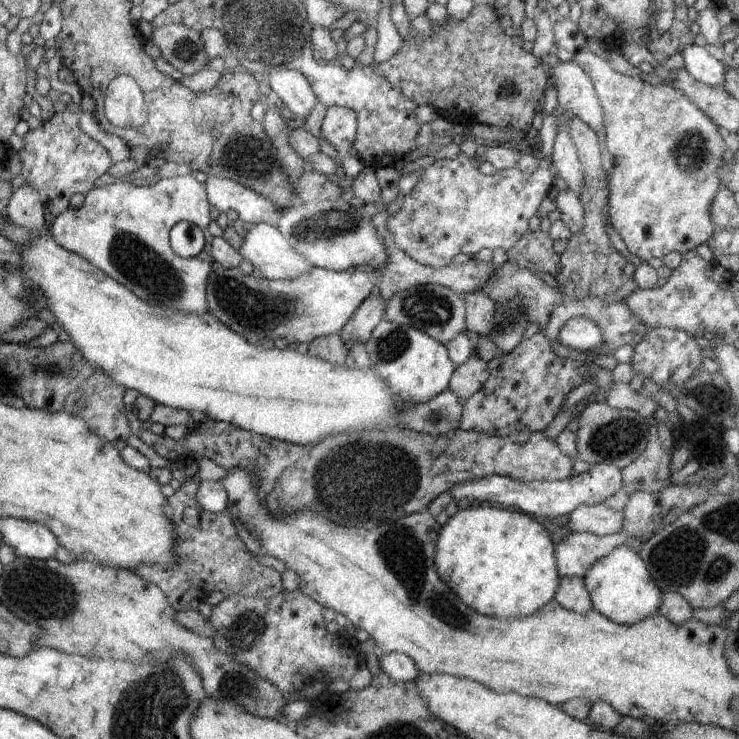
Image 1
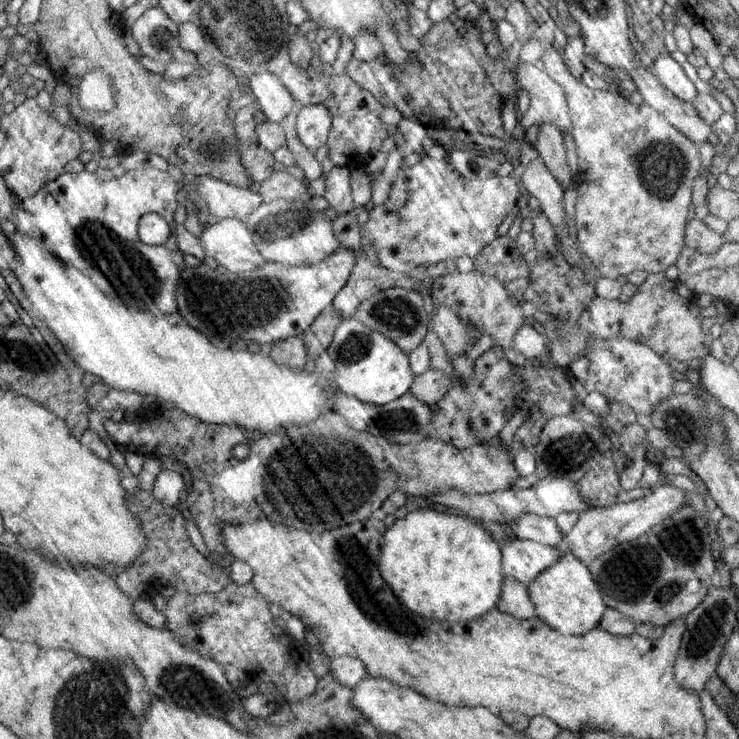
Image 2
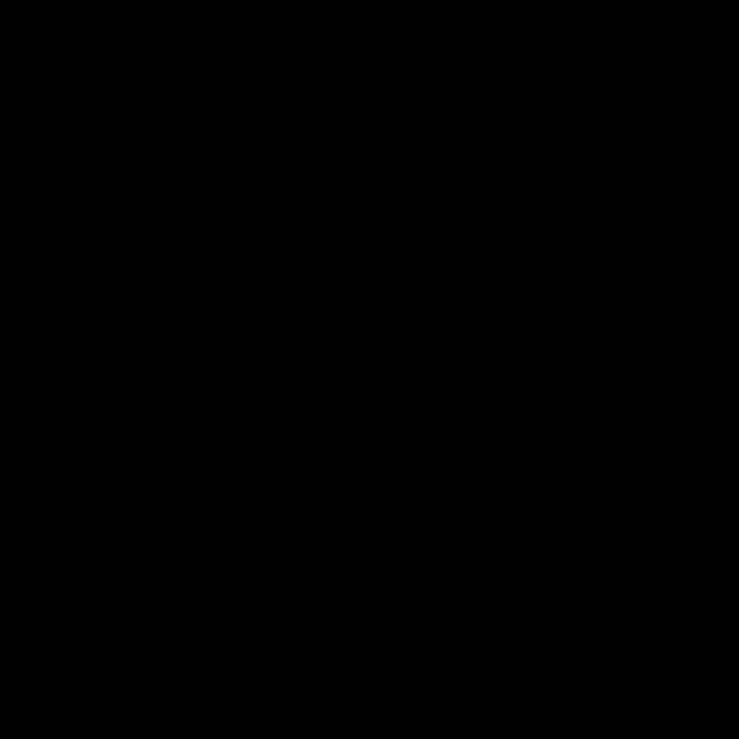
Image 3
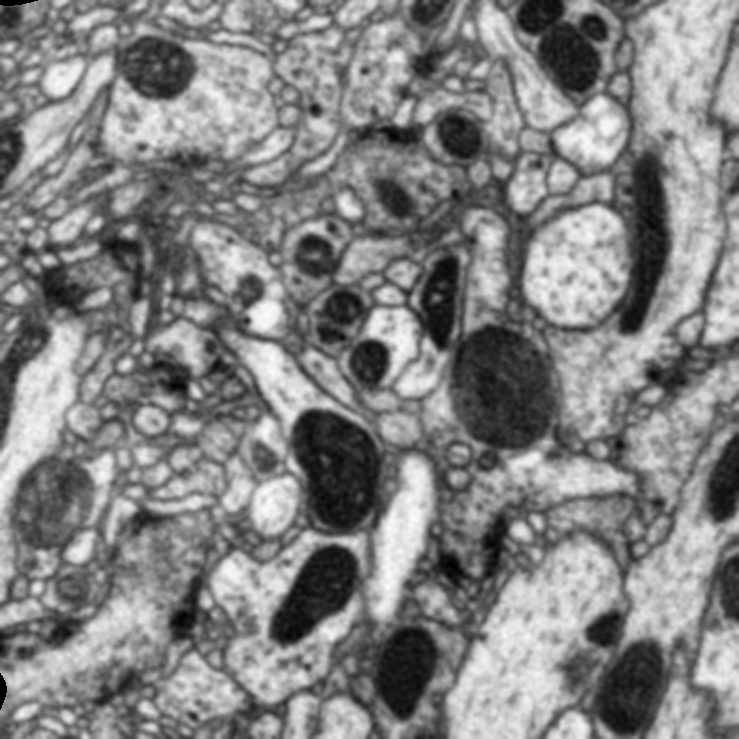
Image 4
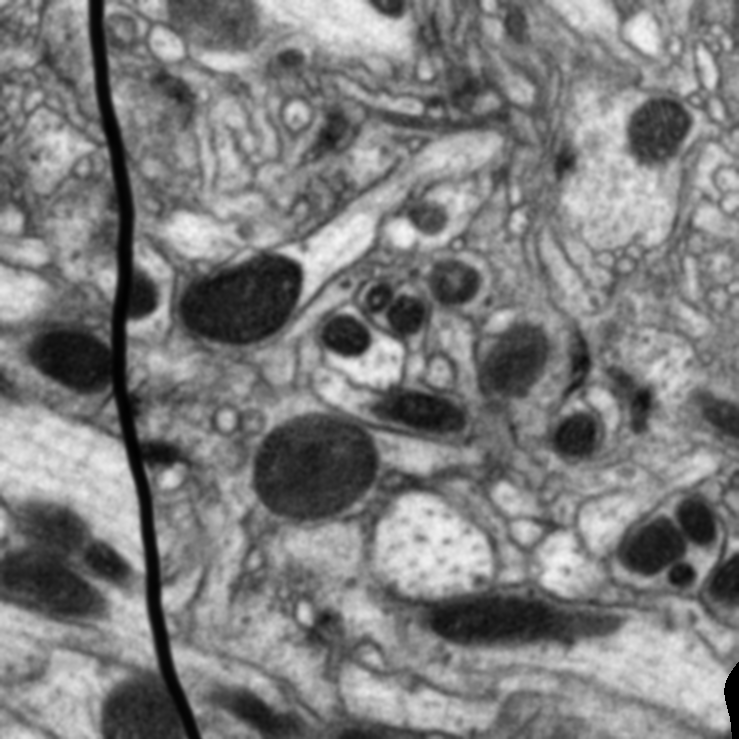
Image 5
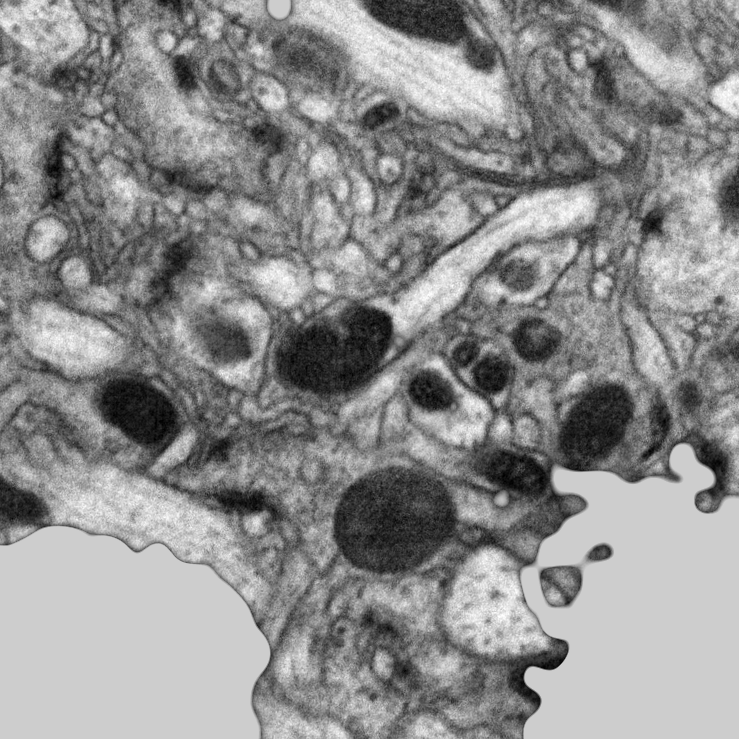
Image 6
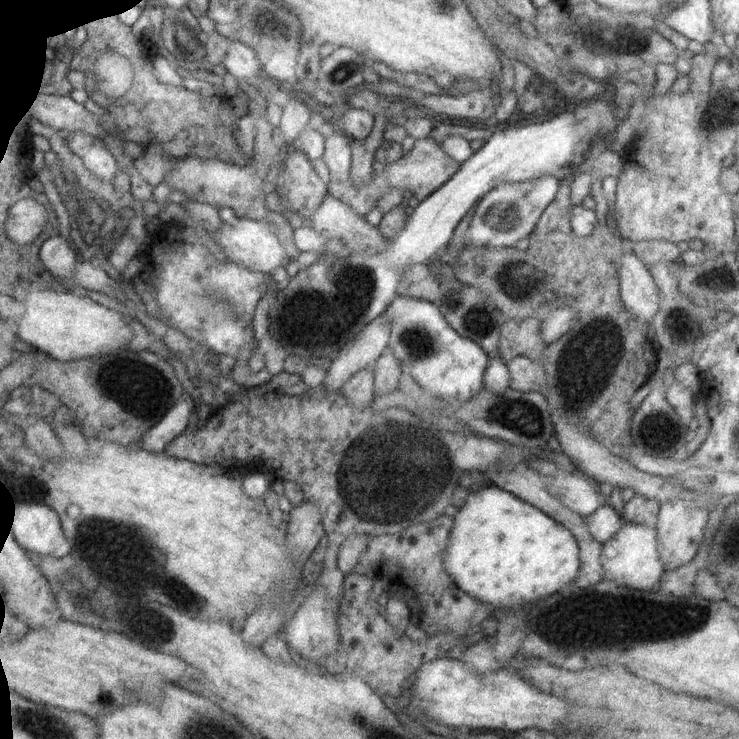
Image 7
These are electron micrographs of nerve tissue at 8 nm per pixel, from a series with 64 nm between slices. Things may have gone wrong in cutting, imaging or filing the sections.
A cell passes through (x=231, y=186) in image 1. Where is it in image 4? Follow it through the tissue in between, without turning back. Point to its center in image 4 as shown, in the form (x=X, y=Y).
(x=241, y=483)

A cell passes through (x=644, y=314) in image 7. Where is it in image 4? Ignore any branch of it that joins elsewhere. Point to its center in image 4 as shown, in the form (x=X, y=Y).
(x=316, y=63)

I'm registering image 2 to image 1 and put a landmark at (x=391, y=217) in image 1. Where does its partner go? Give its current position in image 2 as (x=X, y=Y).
(x=359, y=218)

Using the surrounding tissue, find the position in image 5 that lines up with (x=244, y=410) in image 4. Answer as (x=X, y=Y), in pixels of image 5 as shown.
(x=303, y=209)

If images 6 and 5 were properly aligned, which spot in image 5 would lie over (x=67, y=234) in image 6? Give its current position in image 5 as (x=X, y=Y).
(x=0, y=189)

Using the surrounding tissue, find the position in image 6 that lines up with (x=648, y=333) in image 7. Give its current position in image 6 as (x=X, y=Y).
(x=657, y=402)

